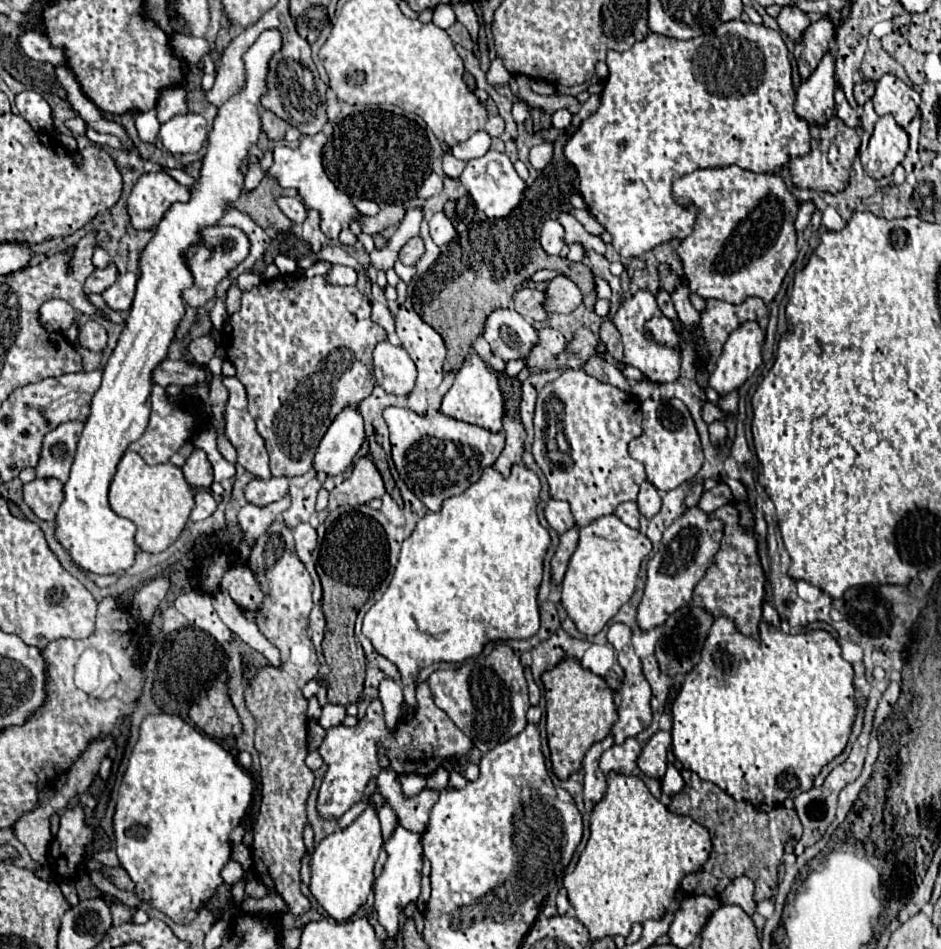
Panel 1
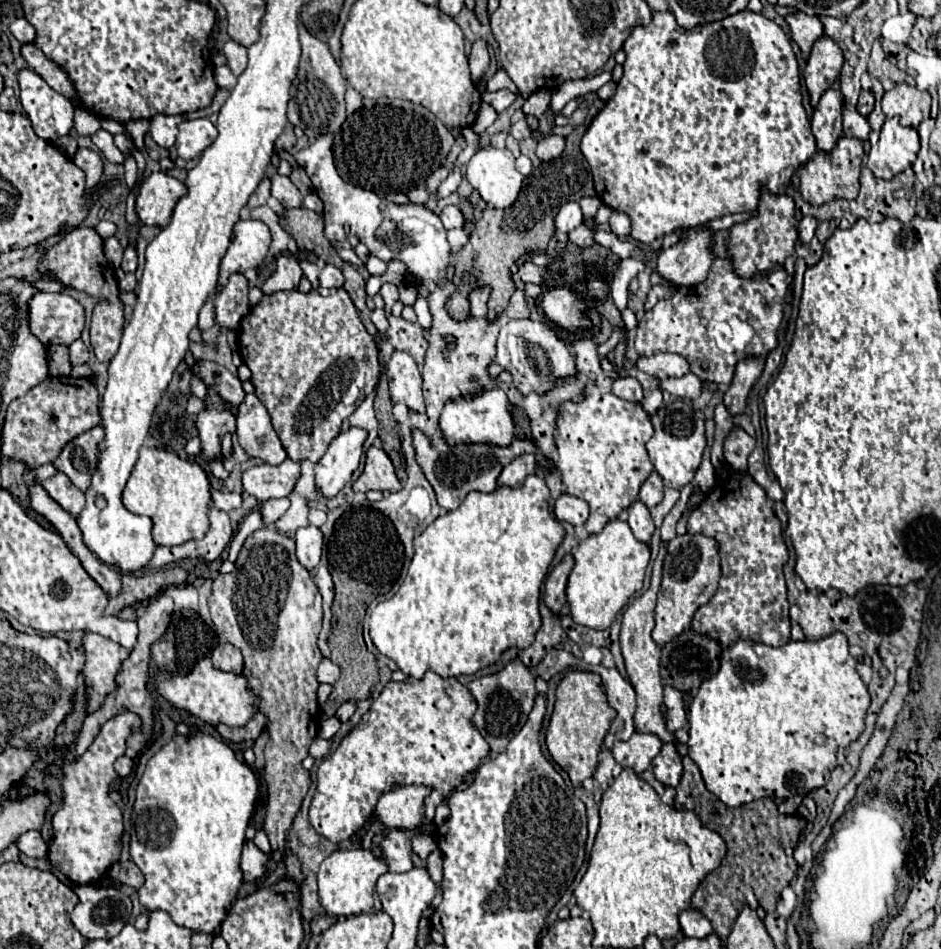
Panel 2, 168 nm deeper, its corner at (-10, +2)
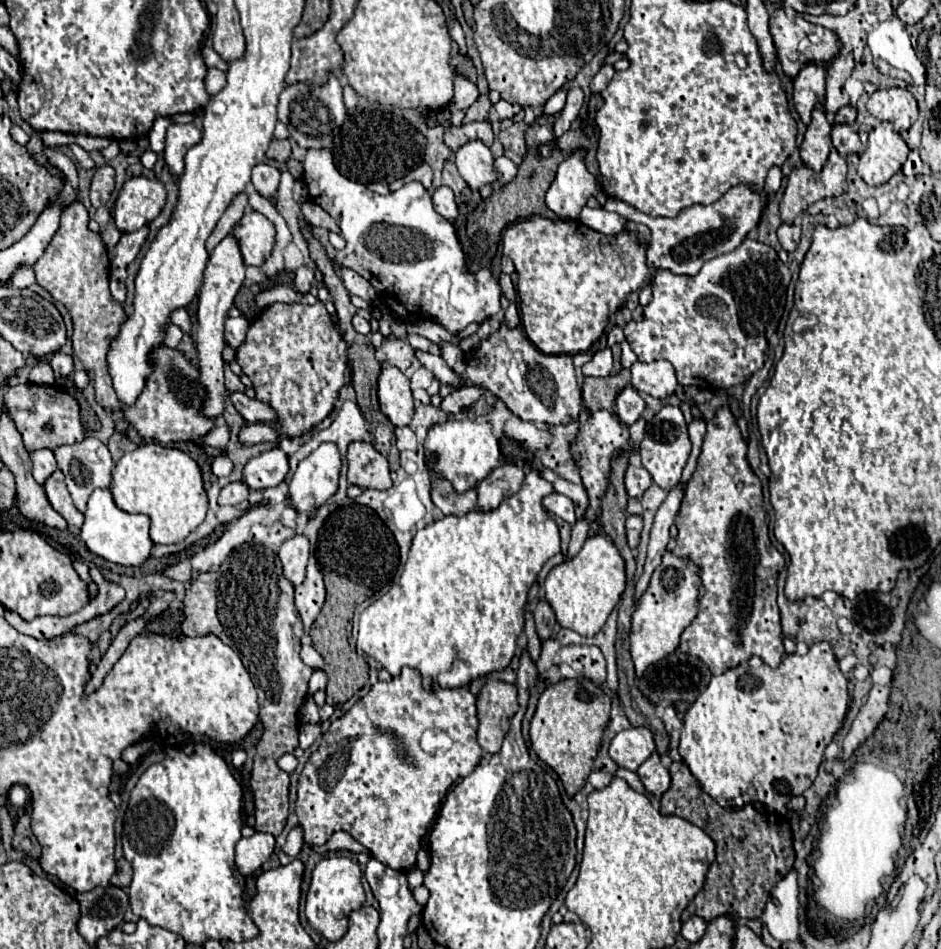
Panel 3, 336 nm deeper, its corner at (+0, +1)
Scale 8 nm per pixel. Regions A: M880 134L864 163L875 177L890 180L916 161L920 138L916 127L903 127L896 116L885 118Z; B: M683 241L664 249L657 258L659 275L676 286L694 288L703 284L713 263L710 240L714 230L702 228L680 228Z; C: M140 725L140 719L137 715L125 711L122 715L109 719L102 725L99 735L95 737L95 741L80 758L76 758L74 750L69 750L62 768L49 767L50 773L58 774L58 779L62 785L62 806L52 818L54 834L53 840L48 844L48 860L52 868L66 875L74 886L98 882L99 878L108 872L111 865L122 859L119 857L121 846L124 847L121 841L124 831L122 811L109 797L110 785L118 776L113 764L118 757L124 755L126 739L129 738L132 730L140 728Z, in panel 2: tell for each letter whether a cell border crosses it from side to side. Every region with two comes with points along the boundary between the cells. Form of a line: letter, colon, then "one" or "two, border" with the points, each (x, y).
A: one
B: one
C: one

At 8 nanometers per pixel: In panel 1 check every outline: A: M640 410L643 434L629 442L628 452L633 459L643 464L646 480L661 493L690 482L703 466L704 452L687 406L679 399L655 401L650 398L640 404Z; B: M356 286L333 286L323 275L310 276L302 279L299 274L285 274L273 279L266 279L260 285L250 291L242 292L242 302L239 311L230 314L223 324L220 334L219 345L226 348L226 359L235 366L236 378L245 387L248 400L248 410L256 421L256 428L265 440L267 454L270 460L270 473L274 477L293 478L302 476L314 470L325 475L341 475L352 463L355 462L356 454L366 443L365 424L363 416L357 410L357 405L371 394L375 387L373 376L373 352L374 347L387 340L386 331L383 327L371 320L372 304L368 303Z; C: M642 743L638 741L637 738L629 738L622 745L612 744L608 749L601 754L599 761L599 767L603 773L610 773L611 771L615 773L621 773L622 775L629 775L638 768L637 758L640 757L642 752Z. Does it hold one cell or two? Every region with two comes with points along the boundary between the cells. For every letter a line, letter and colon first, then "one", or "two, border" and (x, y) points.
A: one
B: two, border (356, 408), (347, 406), (328, 425), (316, 445), (312, 469)
C: one

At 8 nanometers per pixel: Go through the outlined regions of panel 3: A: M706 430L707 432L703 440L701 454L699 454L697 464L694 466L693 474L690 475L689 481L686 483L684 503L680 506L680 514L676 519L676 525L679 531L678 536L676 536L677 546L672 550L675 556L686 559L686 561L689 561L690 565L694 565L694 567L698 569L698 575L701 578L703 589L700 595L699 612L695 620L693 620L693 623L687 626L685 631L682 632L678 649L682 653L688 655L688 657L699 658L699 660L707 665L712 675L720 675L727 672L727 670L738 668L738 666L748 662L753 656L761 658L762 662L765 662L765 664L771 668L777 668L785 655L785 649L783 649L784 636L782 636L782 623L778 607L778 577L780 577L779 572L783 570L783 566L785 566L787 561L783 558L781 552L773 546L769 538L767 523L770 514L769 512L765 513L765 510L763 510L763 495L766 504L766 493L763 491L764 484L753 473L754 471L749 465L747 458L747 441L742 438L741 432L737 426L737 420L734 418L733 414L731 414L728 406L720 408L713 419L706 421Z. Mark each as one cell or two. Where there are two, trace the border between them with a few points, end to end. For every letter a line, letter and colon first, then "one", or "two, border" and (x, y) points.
A: one

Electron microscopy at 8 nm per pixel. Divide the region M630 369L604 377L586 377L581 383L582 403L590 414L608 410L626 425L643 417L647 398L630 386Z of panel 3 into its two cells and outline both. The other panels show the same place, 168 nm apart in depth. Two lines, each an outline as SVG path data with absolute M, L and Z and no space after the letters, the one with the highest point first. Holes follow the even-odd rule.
M622 368L619 372L604 377L586 377L581 383L582 403L590 414L598 410L608 410L616 416L615 400L621 390L630 385L630 369Z
M630 385L619 392L615 400L616 417L626 425L634 424L643 417L647 398Z

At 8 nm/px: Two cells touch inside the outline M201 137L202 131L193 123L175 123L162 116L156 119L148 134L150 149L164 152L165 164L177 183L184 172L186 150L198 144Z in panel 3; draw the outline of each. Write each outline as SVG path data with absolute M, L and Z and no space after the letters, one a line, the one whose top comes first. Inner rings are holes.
M158 117L154 122L151 131L148 134L150 149L156 152L164 151L166 143L166 131L169 124L172 123L171 119Z
M172 122L166 131L166 143L164 145L165 164L173 176L174 182L184 172L184 159L186 150L195 146L201 140L202 131L199 131L193 123L180 124Z

